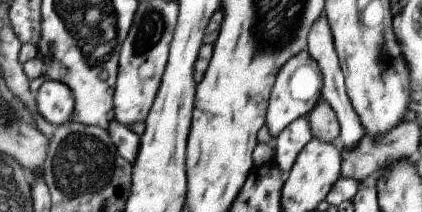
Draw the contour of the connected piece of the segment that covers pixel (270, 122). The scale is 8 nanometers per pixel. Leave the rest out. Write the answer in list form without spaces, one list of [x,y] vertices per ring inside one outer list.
[[[305,50],[297,52],[278,69],[264,117],[272,144],[280,130],[296,117],[306,116],[314,108],[314,105],[321,100],[322,81],[318,64]]]

